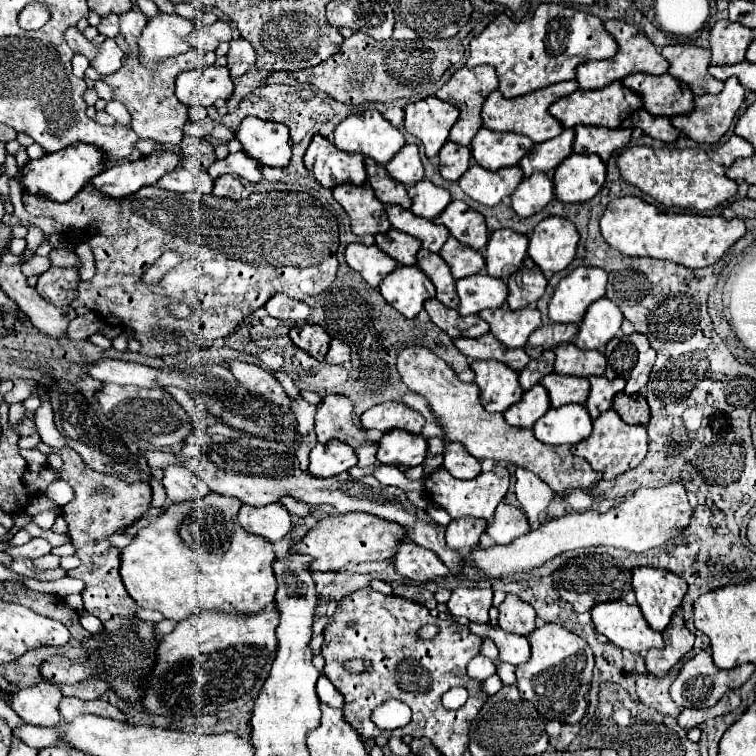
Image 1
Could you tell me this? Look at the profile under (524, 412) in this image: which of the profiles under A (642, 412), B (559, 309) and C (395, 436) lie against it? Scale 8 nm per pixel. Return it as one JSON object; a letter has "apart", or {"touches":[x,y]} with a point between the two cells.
{"A":"apart","B":"apart","C":"apart"}

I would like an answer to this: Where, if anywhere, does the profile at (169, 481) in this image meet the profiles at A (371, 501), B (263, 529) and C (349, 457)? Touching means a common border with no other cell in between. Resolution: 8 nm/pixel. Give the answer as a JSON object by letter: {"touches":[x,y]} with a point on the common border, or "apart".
{"A":{"touches":[200,479]},"B":"apart","C":"apart"}

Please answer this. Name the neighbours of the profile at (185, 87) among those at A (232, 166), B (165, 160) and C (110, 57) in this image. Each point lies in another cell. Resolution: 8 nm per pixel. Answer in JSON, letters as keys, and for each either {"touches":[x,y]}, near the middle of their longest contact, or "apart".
{"A":"apart","B":"apart","C":"apart"}

